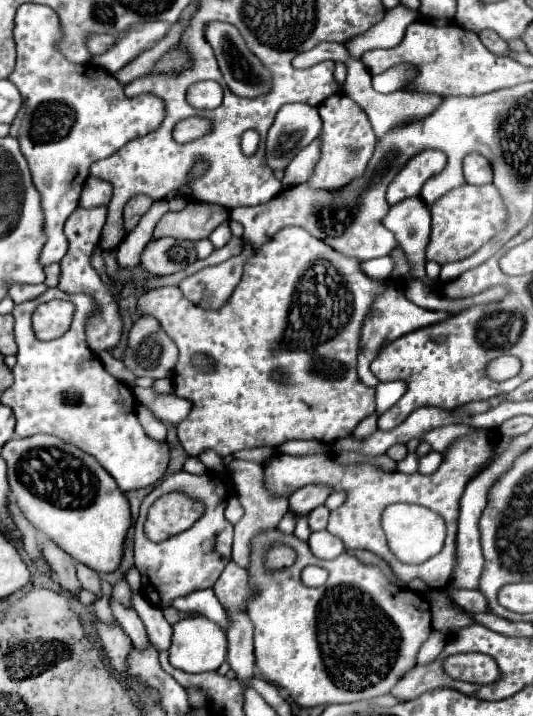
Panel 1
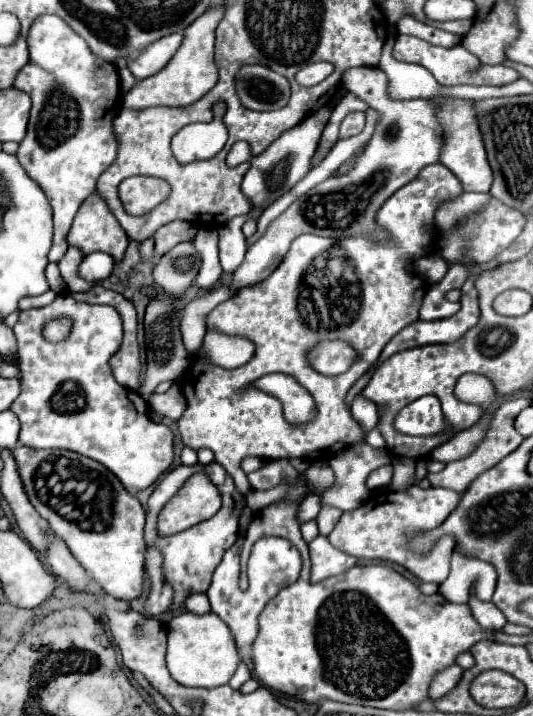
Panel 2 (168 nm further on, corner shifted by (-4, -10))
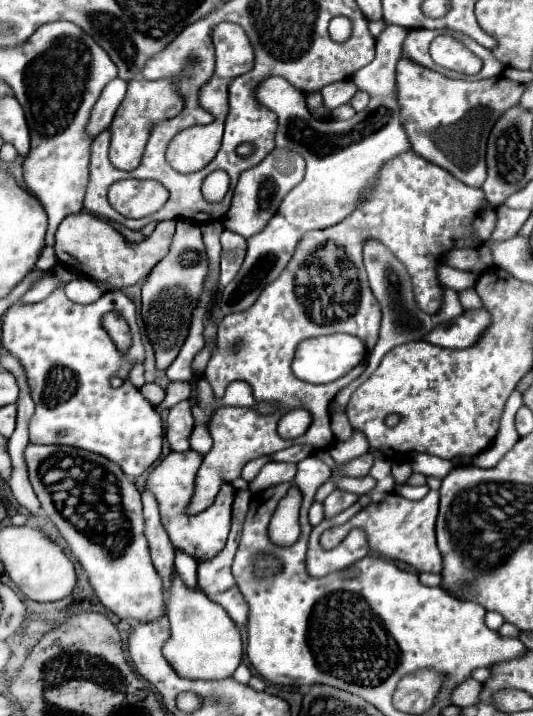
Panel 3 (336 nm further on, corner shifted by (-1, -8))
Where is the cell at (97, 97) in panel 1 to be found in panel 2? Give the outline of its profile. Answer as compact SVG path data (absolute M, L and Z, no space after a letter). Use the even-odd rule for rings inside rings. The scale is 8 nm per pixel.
M39 16L31 24L27 46L29 62L21 68L13 86L29 92L33 108L17 158L49 198L55 222L49 262L59 262L69 248L67 234L79 206L95 192L101 172L115 162L119 140L113 120L121 110L121 88L115 64L99 60L59 16Z

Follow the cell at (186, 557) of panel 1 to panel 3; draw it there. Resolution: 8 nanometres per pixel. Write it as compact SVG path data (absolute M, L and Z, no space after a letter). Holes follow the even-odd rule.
M196 450L186 452L170 452L166 458L156 464L156 468L150 472L146 480L146 488L154 492L158 504L160 504L160 516L162 524L172 540L172 546L178 550L186 550L192 558L210 558L212 554L218 554L224 548L224 542L230 532L230 516L232 516L232 502L234 502L234 488L230 484L222 484L216 500L212 506L202 510L200 514L188 514L188 502L194 494L194 478L200 468L202 456Z

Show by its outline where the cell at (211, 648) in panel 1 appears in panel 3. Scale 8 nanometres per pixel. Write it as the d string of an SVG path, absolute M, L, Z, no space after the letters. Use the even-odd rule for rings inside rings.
M176 570L172 572L166 614L172 626L172 638L164 646L164 656L172 662L172 668L178 674L184 674L184 678L228 678L234 674L242 660L242 638L238 626L228 618L220 604L206 598L200 586L188 588Z

